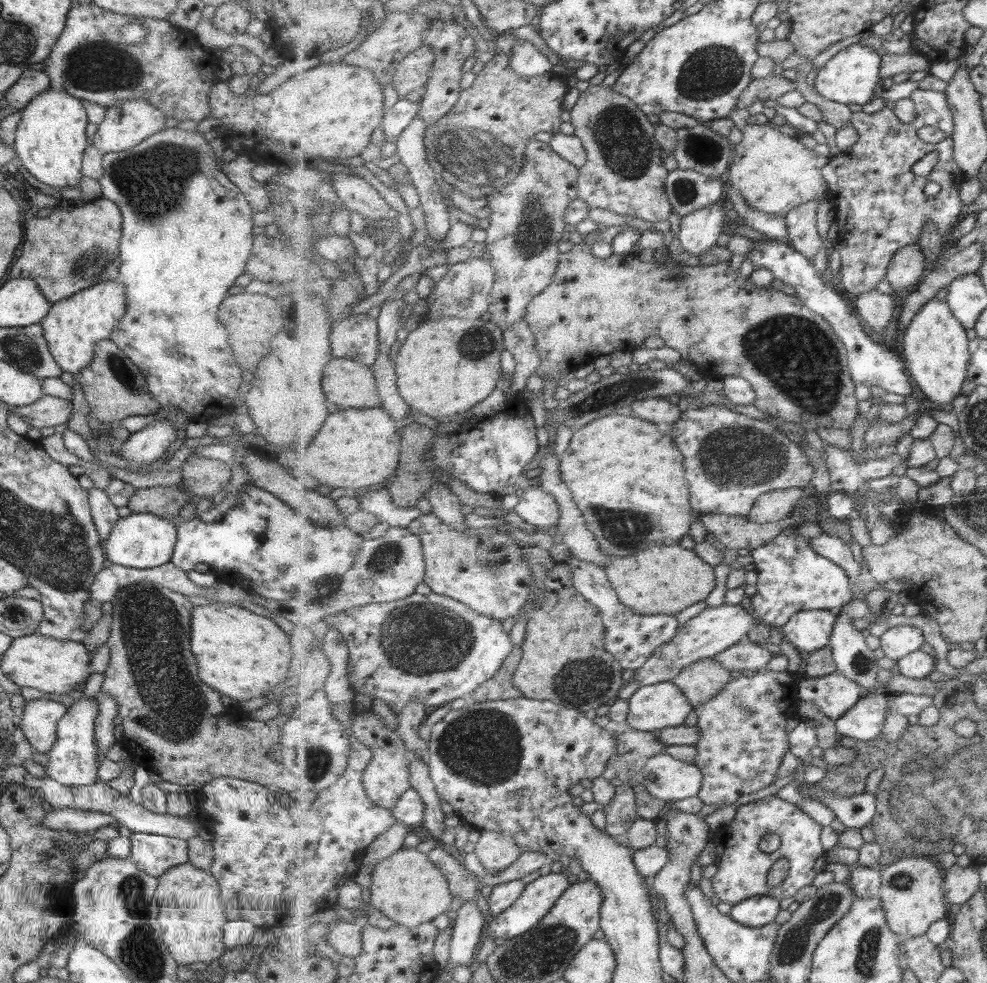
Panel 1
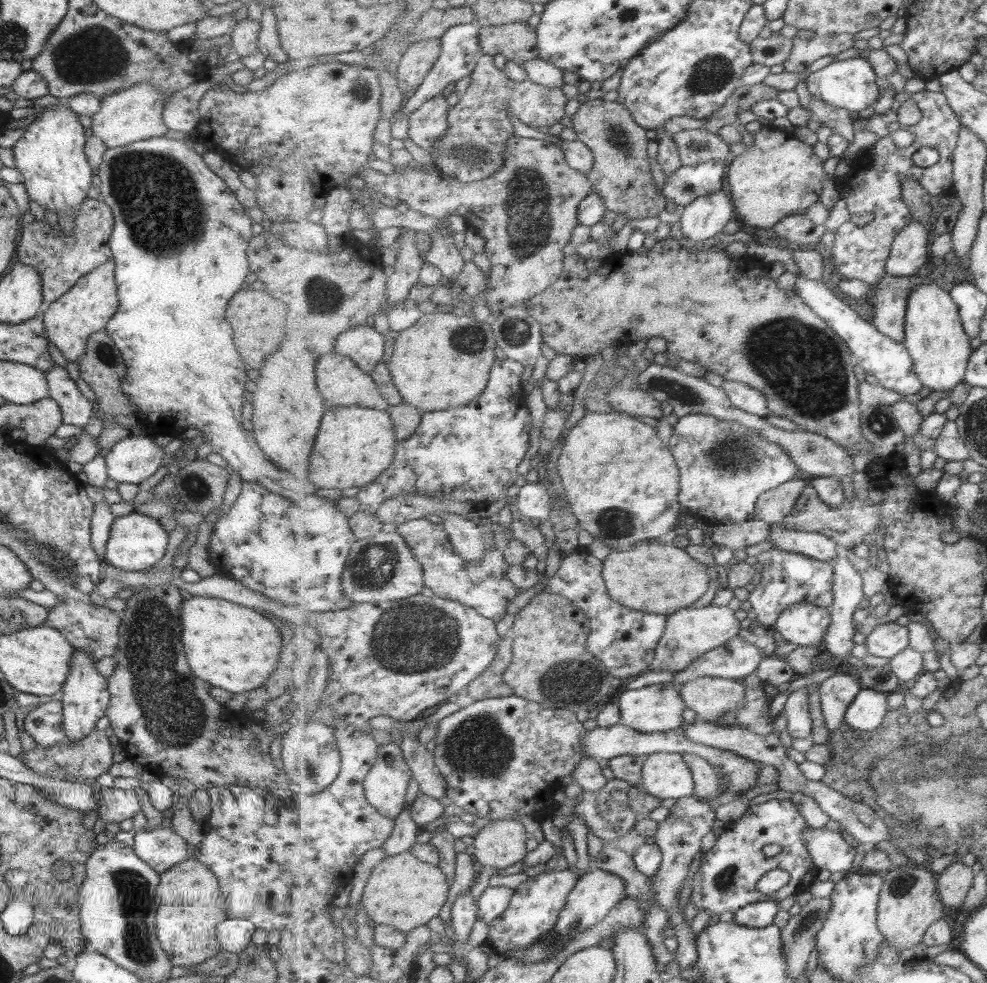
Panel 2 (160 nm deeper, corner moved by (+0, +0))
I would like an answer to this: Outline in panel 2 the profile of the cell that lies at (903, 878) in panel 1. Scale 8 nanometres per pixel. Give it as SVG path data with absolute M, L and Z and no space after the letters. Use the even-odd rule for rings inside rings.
M912 863L891 868L882 874L884 883L880 892L878 924L879 931L887 939L886 946L902 950L924 943L927 930L945 916L935 876L929 870L923 870L923 865Z

